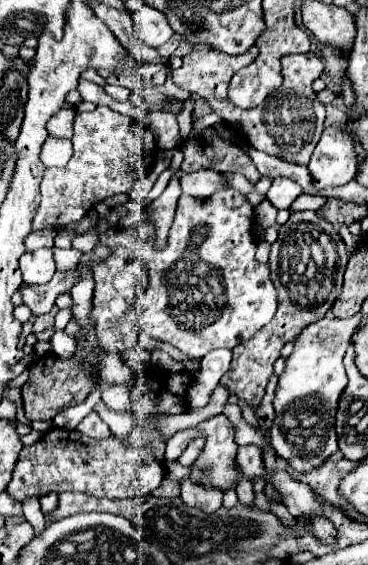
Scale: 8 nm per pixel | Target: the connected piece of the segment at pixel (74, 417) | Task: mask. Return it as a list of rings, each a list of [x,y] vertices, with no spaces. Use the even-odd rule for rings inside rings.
[[[94,388],[94,392],[86,398],[86,402],[66,408],[66,412],[62,410],[62,414],[58,414],[58,416],[54,418],[54,426],[74,430],[74,428],[76,428],[76,424],[78,424],[84,416],[88,416],[88,414],[92,412],[92,408],[94,408],[94,404],[96,404],[96,402],[100,402],[100,388]]]

